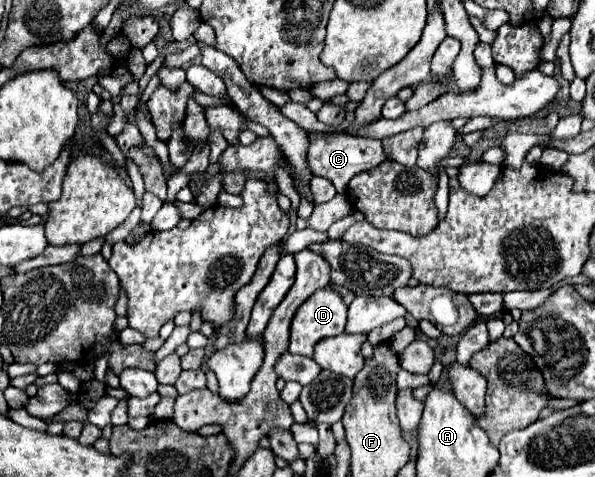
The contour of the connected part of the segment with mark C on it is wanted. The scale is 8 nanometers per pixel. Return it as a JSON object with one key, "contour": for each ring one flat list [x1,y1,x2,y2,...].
{"contour":[[337,132,337,136,313,134,313,136,309,136,309,142,311,142,311,146,309,146,307,160,309,160,309,166,311,166,313,174,331,180,339,194,345,194,345,184,349,184,349,180,355,174,371,170,371,168,375,168,375,166,379,166,381,162,387,160,383,142,381,140,373,140,373,138,341,136,341,132]]}

